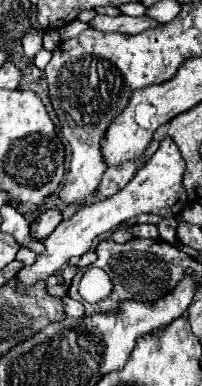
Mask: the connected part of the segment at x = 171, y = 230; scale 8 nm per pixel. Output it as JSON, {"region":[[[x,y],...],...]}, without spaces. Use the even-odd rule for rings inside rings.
{"region":[[[140,214],[138,224],[154,224],[160,230],[160,238],[168,240],[170,244],[178,244],[178,234],[176,234],[176,218],[164,218],[164,216],[152,216],[152,214]]]}

